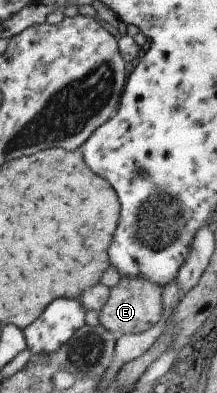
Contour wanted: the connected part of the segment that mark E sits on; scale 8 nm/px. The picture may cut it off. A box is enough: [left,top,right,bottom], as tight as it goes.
[98,277,161,336]

